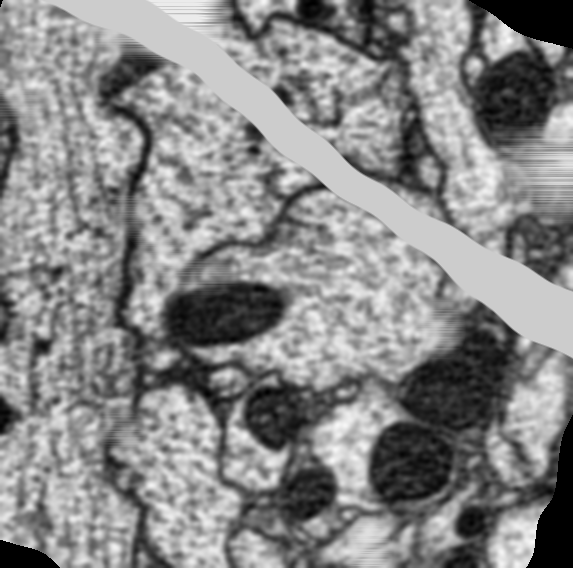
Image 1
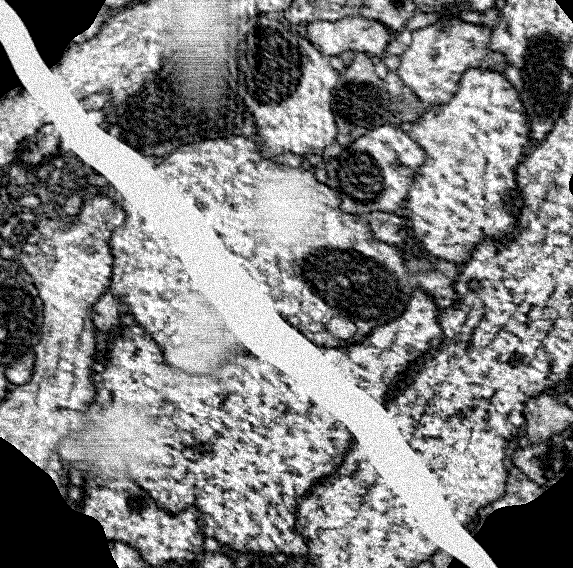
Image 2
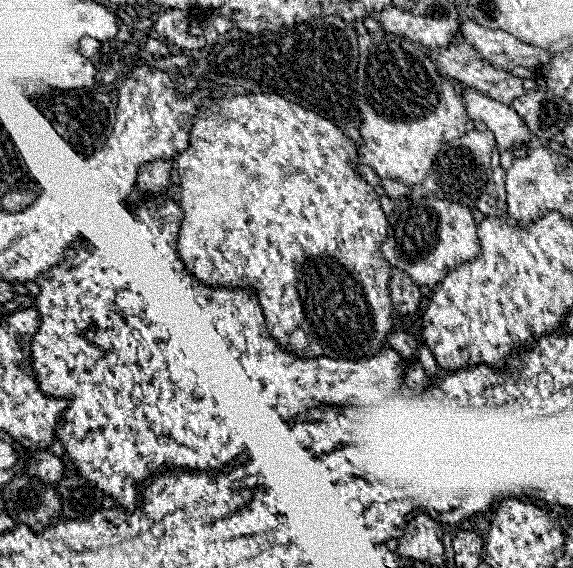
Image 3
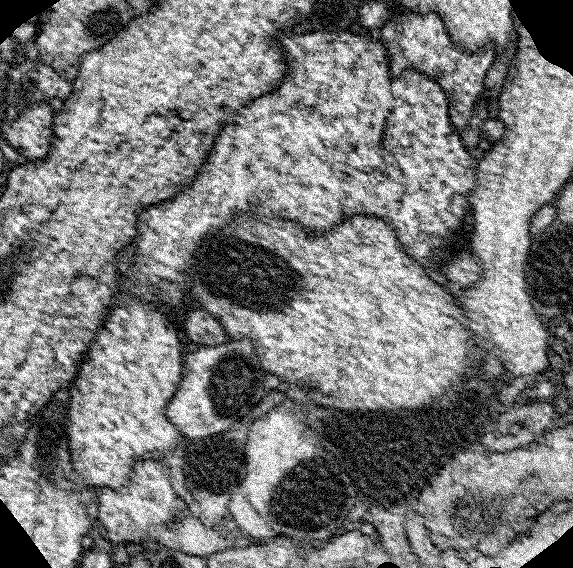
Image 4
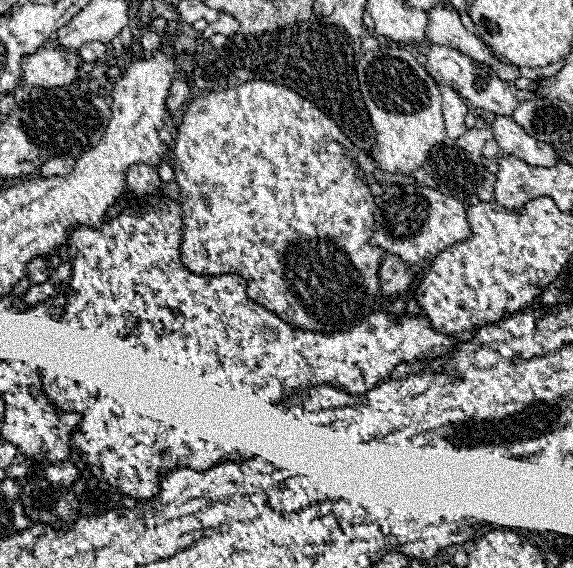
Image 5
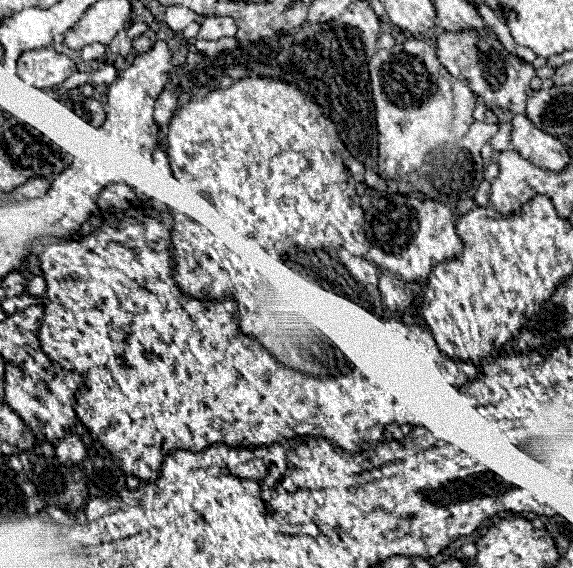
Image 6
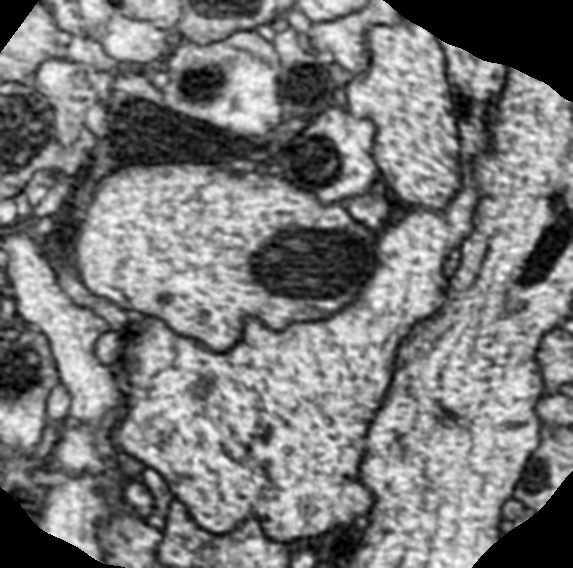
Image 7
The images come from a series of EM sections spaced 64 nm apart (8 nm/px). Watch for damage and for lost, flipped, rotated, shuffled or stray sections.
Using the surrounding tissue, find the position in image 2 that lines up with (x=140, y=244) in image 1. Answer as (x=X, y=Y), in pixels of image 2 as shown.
(x=387, y=393)

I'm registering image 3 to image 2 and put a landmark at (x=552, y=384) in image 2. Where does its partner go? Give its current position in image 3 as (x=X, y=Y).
(x=443, y=519)

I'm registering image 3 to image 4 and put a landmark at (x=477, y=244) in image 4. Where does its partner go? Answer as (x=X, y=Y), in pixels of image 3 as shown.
(x=124, y=187)

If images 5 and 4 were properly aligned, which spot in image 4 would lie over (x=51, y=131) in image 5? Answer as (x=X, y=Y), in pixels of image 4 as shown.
(x=569, y=253)

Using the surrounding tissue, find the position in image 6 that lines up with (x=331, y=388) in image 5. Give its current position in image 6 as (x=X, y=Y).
(x=324, y=442)

